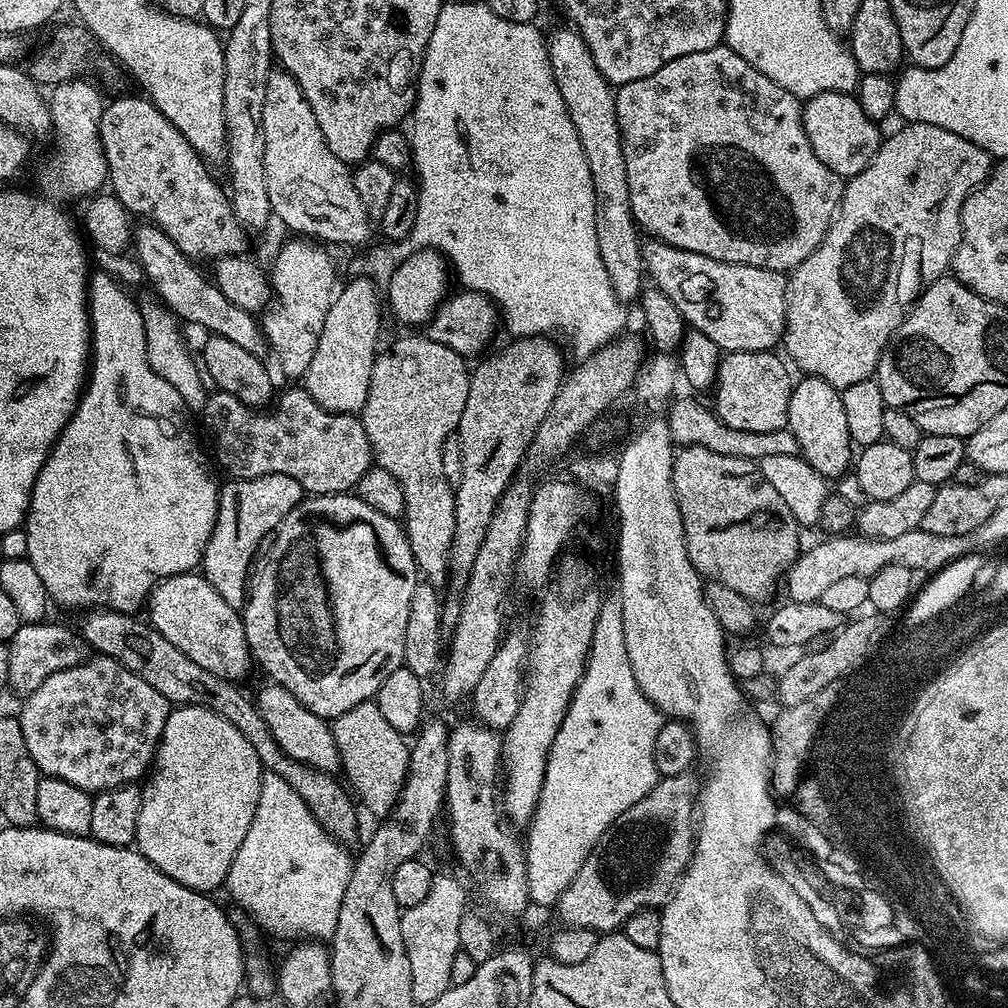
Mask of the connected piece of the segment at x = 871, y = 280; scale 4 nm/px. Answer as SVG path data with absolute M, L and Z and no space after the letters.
M905 123L900 127L904 128L898 129L889 140L887 137L881 143L878 154L874 154L866 170L862 170L845 183L840 205L836 208L836 217L830 222L822 242L814 250L814 254L810 254L810 258L806 258L798 267L792 269L786 280L788 313L784 319L782 348L788 351L787 359L793 365L796 363L804 376L822 378L830 382L830 386L834 386L837 390L842 390L846 386L854 386L854 382L862 382L875 373L876 364L880 361L884 348L898 330L905 316L908 315L908 309L916 303L922 291L922 285L933 284L951 269L952 258L960 241L962 206L968 195L983 185L994 167L993 156L986 150L982 150L982 146L974 146L974 142L966 138L958 138L958 134L950 134L950 130L942 130L942 126Z

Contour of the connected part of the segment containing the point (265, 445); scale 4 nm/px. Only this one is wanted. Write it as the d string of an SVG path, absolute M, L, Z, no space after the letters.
M303 387L288 388L275 397L274 403L261 410L246 406L229 392L213 391L202 409L204 428L212 439L216 460L233 480L262 478L270 474L286 474L299 482L305 493L314 496L348 494L359 485L362 477L374 467L372 447L366 438L359 415L351 412L328 412L310 398Z

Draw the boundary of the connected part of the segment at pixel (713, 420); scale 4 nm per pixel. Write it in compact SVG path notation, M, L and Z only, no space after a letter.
M673 399L667 409L666 419L668 428L672 431L671 442L676 446L685 448L702 446L706 450L714 450L714 454L726 454L734 458L746 458L757 462L762 458L770 458L770 454L800 455L798 442L789 428L766 430L765 432L734 430L732 426L726 426L724 422L717 418L709 407L708 409L703 408L696 400Z

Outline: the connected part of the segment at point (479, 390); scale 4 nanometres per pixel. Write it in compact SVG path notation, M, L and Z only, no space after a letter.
M526 336L513 339L511 343L497 356L481 359L481 364L471 369L468 378L470 390L458 429L462 474L454 488L454 538L448 551L450 584L452 580L456 592L446 596L440 614L441 625L448 630L455 628L456 619L460 617L461 593L474 566L474 558L478 558L482 538L486 538L486 530L490 530L490 518L494 518L502 494L520 469L542 418L546 418L566 379L561 345L555 339Z

